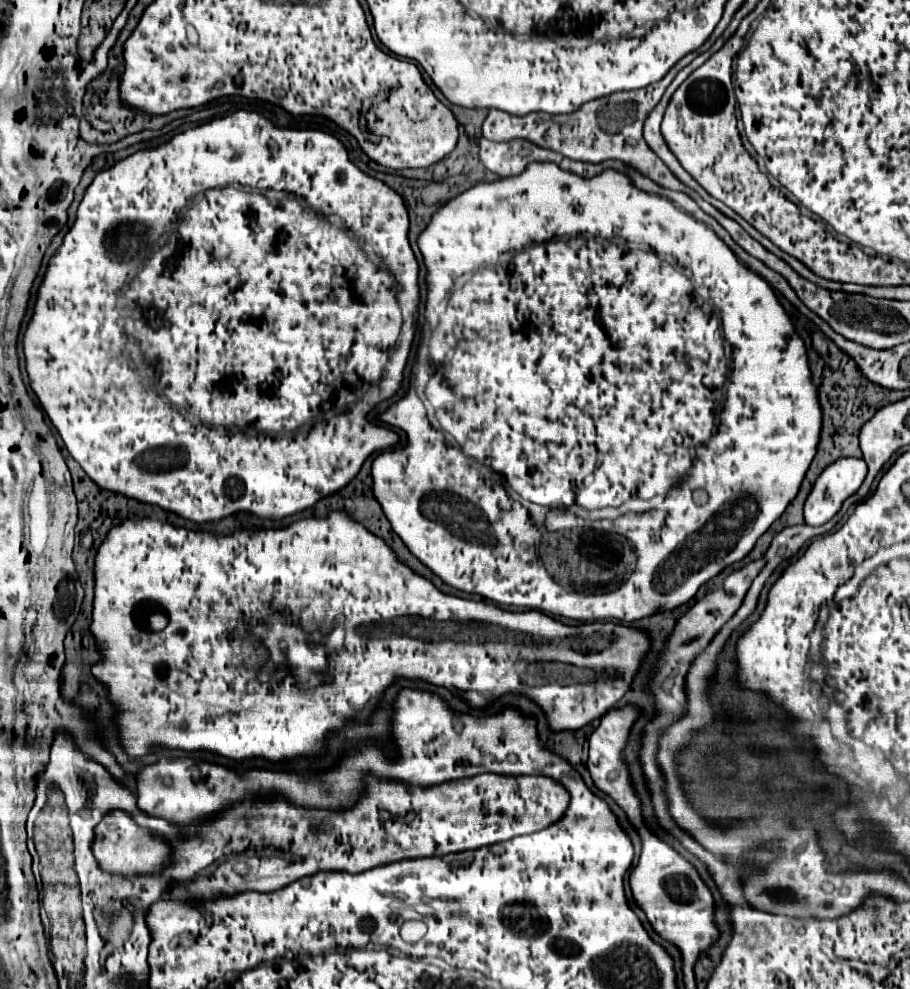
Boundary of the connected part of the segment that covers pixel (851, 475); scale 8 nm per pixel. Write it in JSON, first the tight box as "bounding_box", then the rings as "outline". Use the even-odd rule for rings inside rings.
{"bounding_box":[804,459,864,525],"outline":[[[838,459],[826,467],[804,503],[804,523],[824,525],[830,521],[842,507],[842,501],[862,485],[864,477],[864,459]]]}

